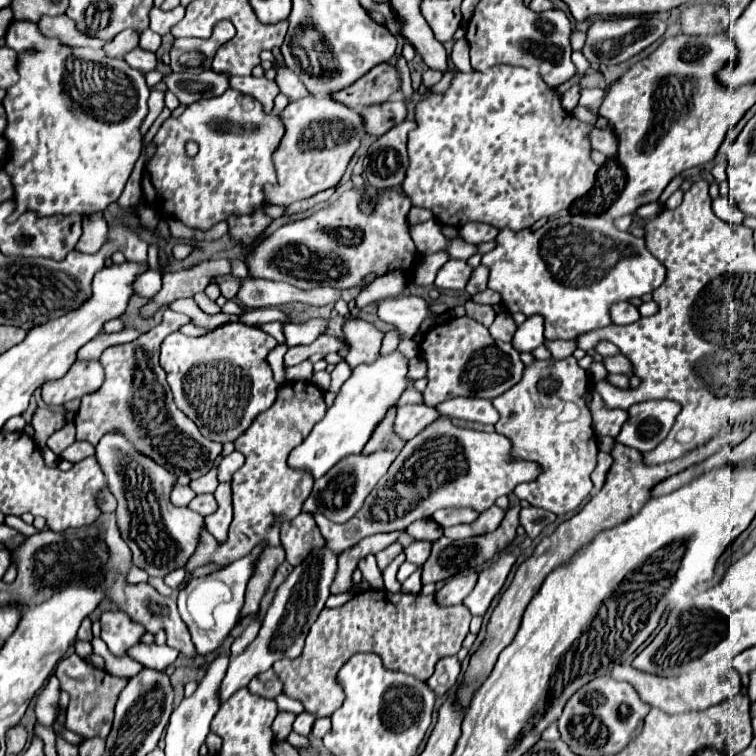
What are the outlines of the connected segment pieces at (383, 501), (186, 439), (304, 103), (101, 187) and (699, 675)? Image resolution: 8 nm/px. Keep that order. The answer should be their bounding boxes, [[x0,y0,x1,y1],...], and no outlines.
[[314,415,540,555],[74,309,222,479],[266,95,366,205],[2,19,150,215],[612,655,742,715]]

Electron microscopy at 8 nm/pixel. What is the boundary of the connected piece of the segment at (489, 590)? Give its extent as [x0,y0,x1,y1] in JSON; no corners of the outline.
[464,553,516,615]

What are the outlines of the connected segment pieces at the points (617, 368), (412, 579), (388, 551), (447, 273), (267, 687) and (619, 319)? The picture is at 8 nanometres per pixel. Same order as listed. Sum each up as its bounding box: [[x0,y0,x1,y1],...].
[[604,355,632,375],[402,569,422,595],[376,541,402,567],[434,259,472,291],[248,669,282,699],[612,303,640,325]]

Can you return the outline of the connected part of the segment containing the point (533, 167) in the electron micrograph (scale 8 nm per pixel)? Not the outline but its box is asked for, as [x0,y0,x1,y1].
[402,65,598,231]

